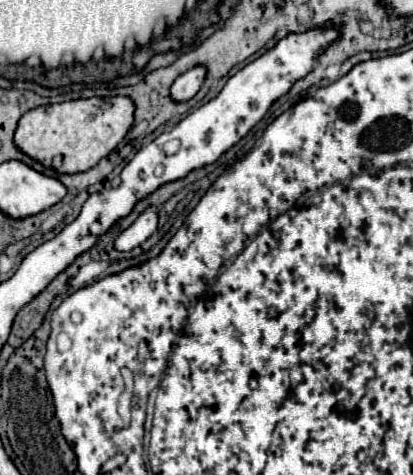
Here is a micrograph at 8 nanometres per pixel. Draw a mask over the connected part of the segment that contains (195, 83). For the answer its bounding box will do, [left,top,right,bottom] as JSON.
[171,65,207,101]

